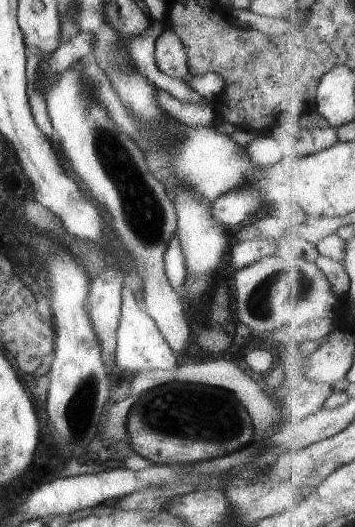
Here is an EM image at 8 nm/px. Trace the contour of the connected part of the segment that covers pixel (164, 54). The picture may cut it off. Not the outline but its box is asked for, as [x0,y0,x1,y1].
[153,28,190,81]

